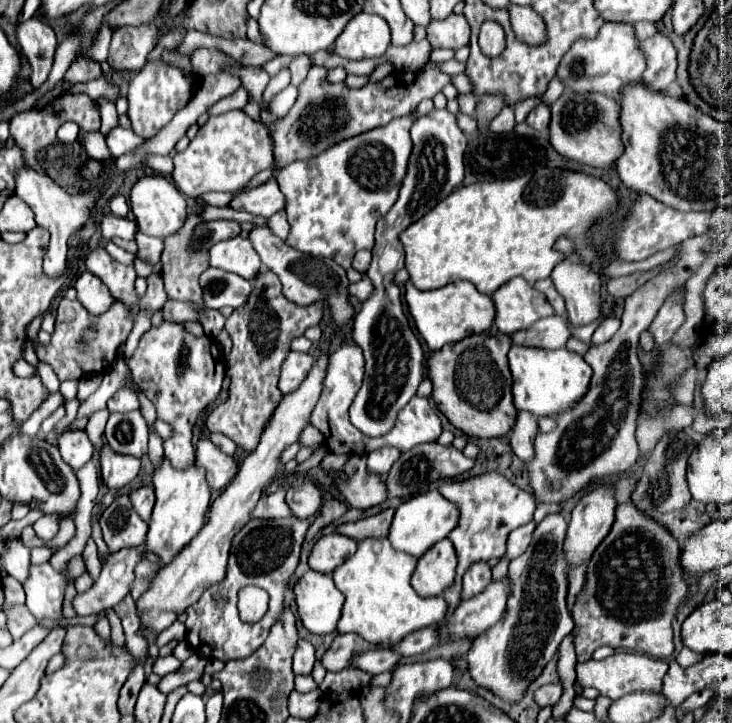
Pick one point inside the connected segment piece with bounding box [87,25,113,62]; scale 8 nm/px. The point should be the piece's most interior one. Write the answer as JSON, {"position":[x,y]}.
{"position":[99,51]}

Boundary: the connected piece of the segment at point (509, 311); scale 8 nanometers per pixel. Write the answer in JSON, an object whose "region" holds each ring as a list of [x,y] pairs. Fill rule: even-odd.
{"region":[[[512,279],[512,283],[500,287],[500,291],[496,291],[494,295],[494,305],[494,325],[506,335],[528,329],[538,319],[554,315],[548,299],[524,279]]]}

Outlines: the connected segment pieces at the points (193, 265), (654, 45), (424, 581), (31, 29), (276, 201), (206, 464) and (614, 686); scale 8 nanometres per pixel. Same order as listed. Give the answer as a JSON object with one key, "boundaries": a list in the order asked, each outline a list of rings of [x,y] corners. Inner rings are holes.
{"boundaries":[[[[196,213],[190,215],[190,219],[186,219],[186,223],[182,225],[182,229],[174,235],[168,235],[164,239],[164,251],[162,251],[162,277],[164,277],[164,287],[170,299],[178,299],[178,301],[192,301],[196,305],[202,305],[202,291],[198,285],[198,277],[200,273],[210,265],[208,263],[208,251],[192,251],[188,249],[188,239],[192,235],[192,229],[202,223],[200,217]]],[[[658,33],[640,43],[640,51],[646,57],[646,69],[640,81],[652,91],[666,91],[666,87],[676,79],[676,49],[672,41]]],[[[444,539],[436,543],[436,547],[432,547],[424,559],[418,559],[416,571],[412,575],[412,587],[416,587],[416,593],[422,597],[442,595],[448,587],[454,585],[456,565],[456,549],[450,539]]],[[[34,17],[16,25],[16,39],[32,67],[32,87],[38,89],[50,75],[54,53],[56,53],[56,35],[48,23]]],[[[270,179],[264,185],[258,185],[254,189],[242,191],[242,193],[236,193],[234,199],[228,203],[228,207],[268,219],[274,213],[284,209],[284,195],[280,195],[280,189],[276,187],[276,181]]],[[[200,439],[196,449],[196,463],[206,469],[206,479],[210,483],[210,489],[214,491],[222,491],[224,487],[228,487],[240,467],[234,457],[222,453],[214,443],[210,443],[210,439]]],[[[614,653],[606,659],[595,661],[590,659],[588,663],[578,663],[576,665],[576,681],[580,687],[594,687],[600,691],[600,695],[610,697],[610,699],[620,699],[622,695],[628,695],[632,691],[660,691],[662,677],[668,671],[668,661],[662,659],[652,659],[648,655],[640,653]]]]}

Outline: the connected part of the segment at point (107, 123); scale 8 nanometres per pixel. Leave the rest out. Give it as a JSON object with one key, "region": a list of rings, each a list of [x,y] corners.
{"region":[[[96,103],[96,107],[100,109],[100,133],[106,135],[112,127],[116,127],[116,107],[112,103]]]}

